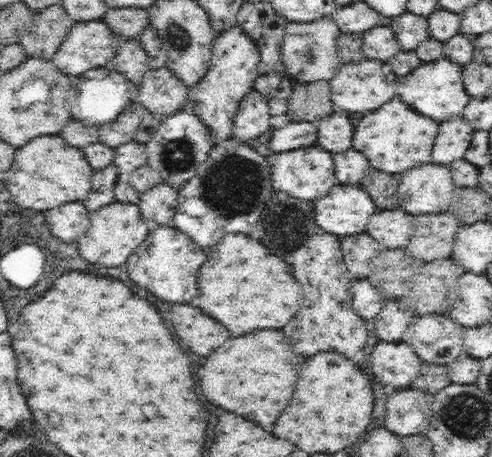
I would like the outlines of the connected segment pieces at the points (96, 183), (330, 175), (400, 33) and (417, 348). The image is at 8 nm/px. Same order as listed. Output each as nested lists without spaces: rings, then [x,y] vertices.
[[[110,166],[93,171],[92,188],[89,196],[83,200],[84,206],[88,212],[112,204],[115,201],[114,188],[117,183],[116,169]]]
[[[317,145],[281,152],[271,166],[271,185],[276,193],[283,192],[288,197],[314,204],[319,198],[327,196],[338,183],[332,160],[332,153]]]
[[[412,13],[393,17],[389,27],[396,35],[401,51],[416,50],[419,44],[430,38],[428,32],[428,19]]]
[[[423,315],[413,317],[402,340],[424,364],[447,366],[463,351],[465,329],[455,320],[442,315]]]

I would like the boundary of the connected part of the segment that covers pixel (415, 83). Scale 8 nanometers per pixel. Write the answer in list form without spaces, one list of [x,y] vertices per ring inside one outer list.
[[[446,57],[438,60],[438,62],[422,63],[410,73],[410,76],[398,80],[398,94],[402,96],[404,102],[408,102],[420,114],[430,116],[436,122],[444,122],[448,118],[461,117],[463,114],[462,110],[464,110],[464,107],[471,99],[465,92],[462,74],[463,68]]]

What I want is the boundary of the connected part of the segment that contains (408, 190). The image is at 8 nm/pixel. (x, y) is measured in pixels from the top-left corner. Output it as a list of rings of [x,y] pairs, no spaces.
[[[424,164],[404,171],[399,177],[398,197],[401,199],[401,208],[404,212],[416,216],[428,213],[441,213],[447,210],[453,200],[455,184],[451,170],[447,165]]]

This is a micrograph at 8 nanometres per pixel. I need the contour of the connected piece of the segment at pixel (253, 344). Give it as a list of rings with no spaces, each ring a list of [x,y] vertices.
[[[258,330],[226,340],[218,350],[212,352],[212,356],[206,358],[204,366],[198,370],[198,376],[204,394],[212,404],[256,422],[266,432],[272,432],[274,422],[288,406],[298,380],[298,364],[294,358],[296,354],[282,332]]]

